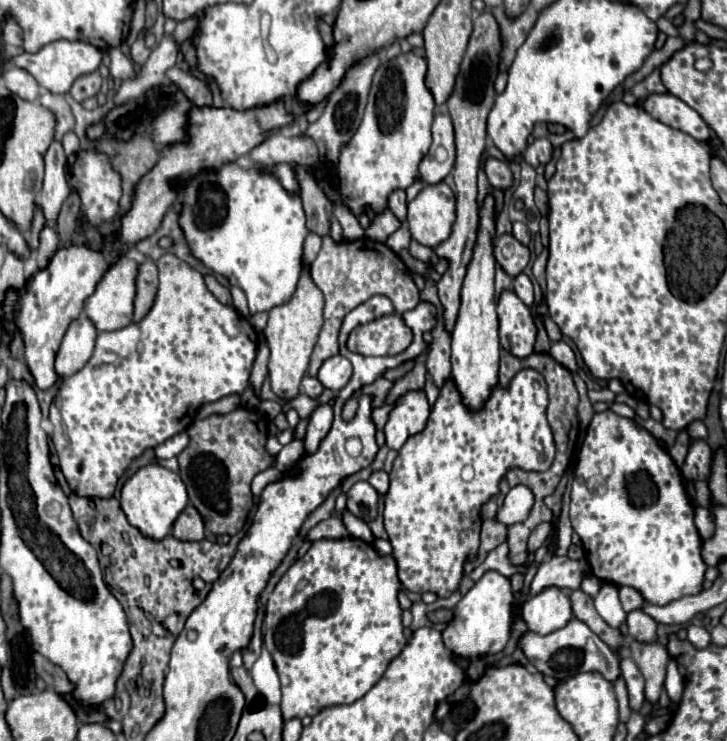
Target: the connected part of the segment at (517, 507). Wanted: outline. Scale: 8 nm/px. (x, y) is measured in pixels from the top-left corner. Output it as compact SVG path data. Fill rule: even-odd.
M515 486L505 496L505 502L497 512L497 520L507 526L523 522L527 520L531 508L533 508L533 492L527 486Z

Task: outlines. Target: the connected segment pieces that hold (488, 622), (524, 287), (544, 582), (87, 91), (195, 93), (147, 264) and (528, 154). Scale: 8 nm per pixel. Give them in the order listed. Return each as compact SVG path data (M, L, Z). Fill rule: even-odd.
M487 572L455 606L453 618L443 630L443 642L447 650L461 660L475 660L485 654L501 652L509 640L511 604L513 604L511 582L497 572Z
M519 274L517 278L513 278L513 284L515 284L515 294L527 306L533 306L533 284L531 284L531 280L525 274Z
M553 556L549 562L543 562L539 566L531 584L531 596L549 586L577 590L585 572L589 572L589 564L585 558L571 560L567 556Z
M99 72L85 74L85 76L81 76L81 78L75 80L75 84L71 86L69 94L73 96L73 100L83 102L83 100L87 100L87 98L91 98L91 96L95 96L99 92L101 82L103 82L103 78L99 76Z
M169 68L169 70L167 70L167 78L169 78L171 82L175 82L175 84L185 92L185 96L187 96L193 104L197 104L199 108L211 104L211 92L209 92L207 84L201 82L199 78L195 78L193 74L183 72L183 70L179 70L179 68Z
M147 258L139 266L137 276L137 296L135 296L135 322L145 318L145 314L151 310L157 294L157 266L151 258Z
M539 138L533 144L527 146L523 158L531 164L531 166L539 166L539 164L547 164L553 156L553 146L547 138Z

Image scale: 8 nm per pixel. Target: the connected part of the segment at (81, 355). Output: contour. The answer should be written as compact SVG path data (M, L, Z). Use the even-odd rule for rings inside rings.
M83 312L79 318L71 322L67 328L61 348L55 358L55 370L59 378L67 378L75 372L79 372L91 358L93 348L95 348L95 338L97 338L97 328L91 324L89 316Z

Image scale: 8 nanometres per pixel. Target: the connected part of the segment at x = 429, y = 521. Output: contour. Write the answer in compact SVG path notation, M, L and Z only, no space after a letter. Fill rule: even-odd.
M521 370L513 376L507 388L495 386L481 410L471 410L463 404L455 382L447 378L439 390L439 398L431 408L431 416L423 432L411 436L399 450L389 472L389 490L383 496L383 522L393 546L397 576L409 592L433 592L439 598L451 596L461 582L463 564L477 556L481 532L481 506L499 496L499 482L511 468L527 472L545 472L555 458L555 442L545 416L547 384L535 370ZM465 466L473 468L473 476L463 476Z

